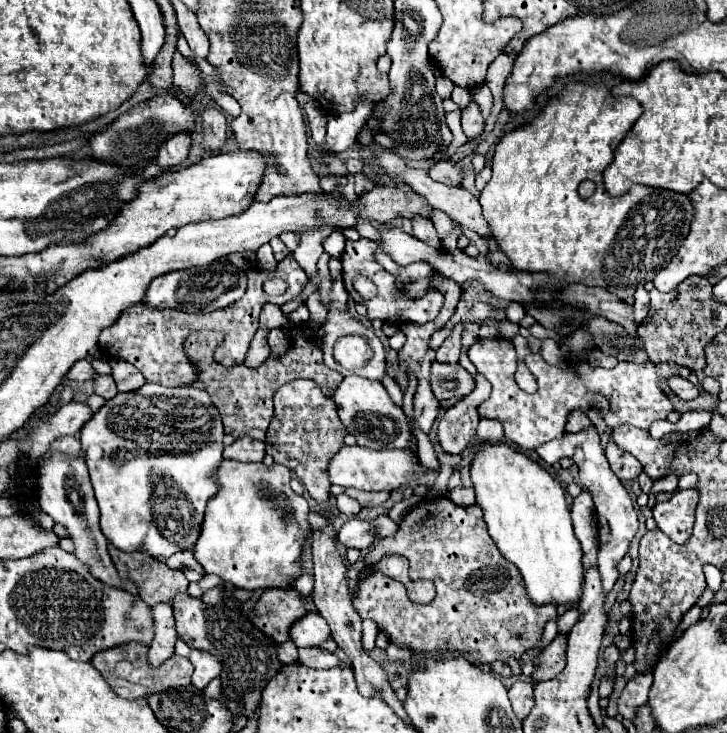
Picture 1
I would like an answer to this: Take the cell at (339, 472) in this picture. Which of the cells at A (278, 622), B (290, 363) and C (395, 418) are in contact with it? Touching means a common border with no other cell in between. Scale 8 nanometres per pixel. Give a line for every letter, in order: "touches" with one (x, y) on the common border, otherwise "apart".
A: apart
B: apart
C: touches (381, 448)

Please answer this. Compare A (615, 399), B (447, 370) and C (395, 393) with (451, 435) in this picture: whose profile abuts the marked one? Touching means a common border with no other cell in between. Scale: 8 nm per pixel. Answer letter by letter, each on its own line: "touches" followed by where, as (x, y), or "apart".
A: touches (485, 398)
B: touches (470, 391)
C: apart

